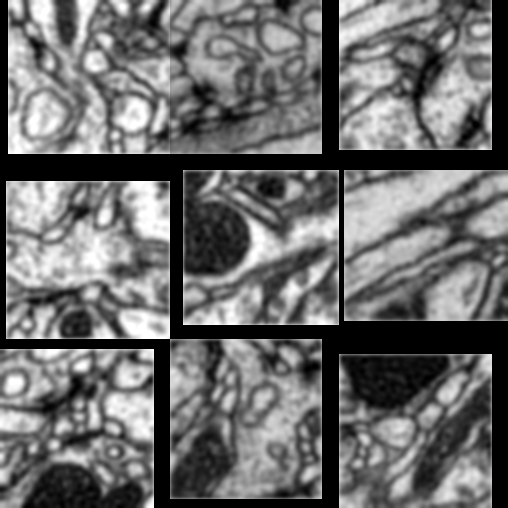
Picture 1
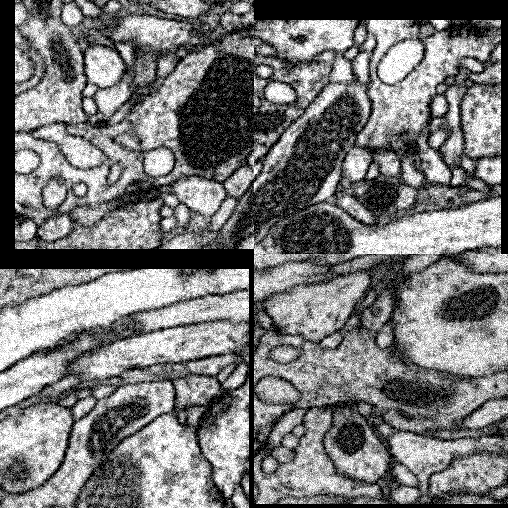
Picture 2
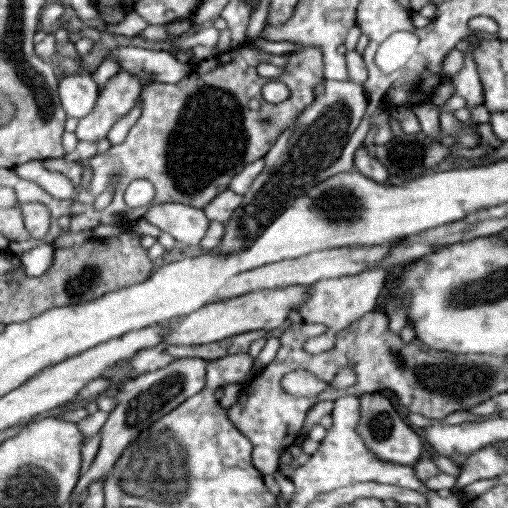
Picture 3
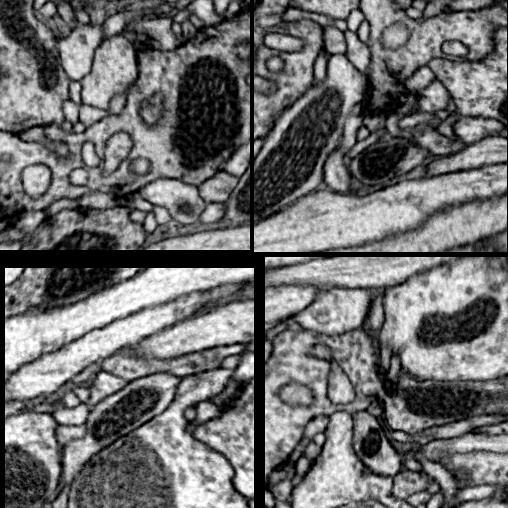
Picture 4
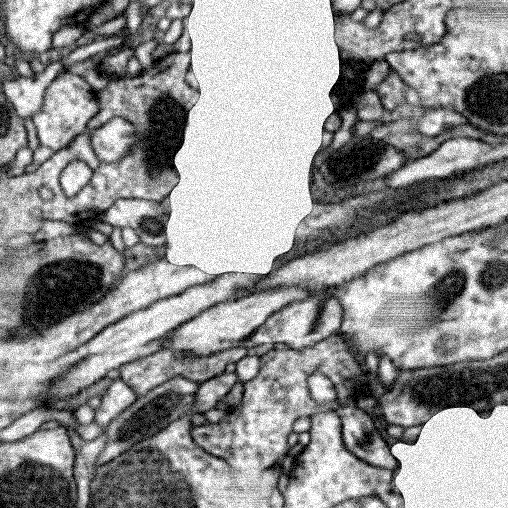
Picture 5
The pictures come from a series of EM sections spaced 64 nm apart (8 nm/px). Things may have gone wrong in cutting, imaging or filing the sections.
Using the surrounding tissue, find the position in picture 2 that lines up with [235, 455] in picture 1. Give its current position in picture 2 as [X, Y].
[374, 110]

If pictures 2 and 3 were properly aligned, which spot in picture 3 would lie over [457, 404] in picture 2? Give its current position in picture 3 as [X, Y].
[485, 387]

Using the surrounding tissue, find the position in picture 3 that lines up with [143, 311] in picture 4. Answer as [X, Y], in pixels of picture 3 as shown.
[160, 320]

